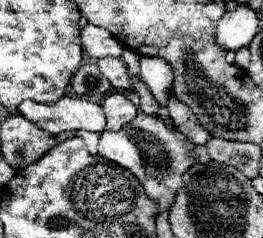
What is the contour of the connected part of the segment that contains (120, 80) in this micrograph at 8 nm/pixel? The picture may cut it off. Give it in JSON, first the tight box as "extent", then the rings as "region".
{"extent":[98,57,134,91],"region":[[[102,57],[102,59],[98,59],[98,67],[114,89],[134,91],[132,81],[130,81],[128,71],[126,71],[126,65],[120,57]]]}

